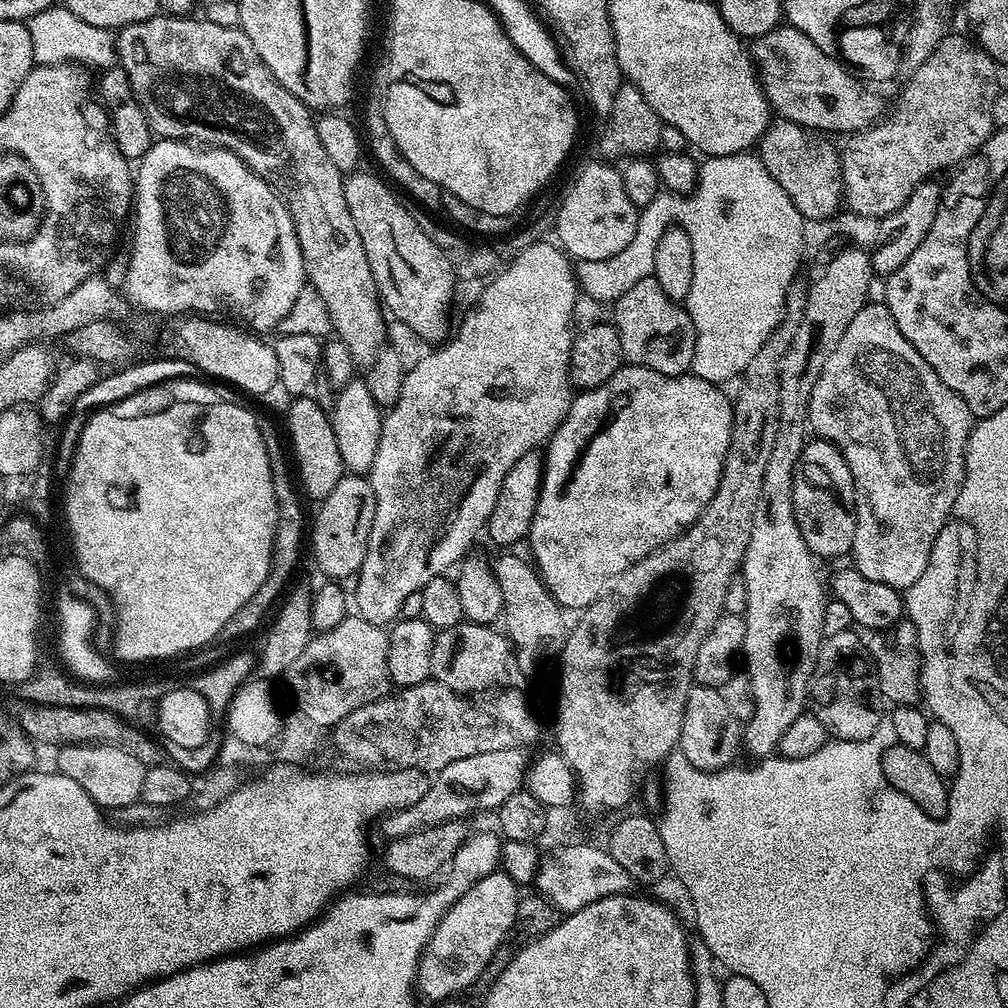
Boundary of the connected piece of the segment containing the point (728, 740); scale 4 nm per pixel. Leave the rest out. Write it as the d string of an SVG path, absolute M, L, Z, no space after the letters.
M696 684L689 690L678 750L690 763L707 772L729 767L735 761L732 759L741 755L742 721L734 718L730 706L726 706L726 698L721 689Z

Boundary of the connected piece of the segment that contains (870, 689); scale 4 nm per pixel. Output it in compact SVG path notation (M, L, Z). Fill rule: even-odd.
M851 629L827 637L820 645L819 656L808 683L809 701L816 717L835 738L862 741L870 738L881 724L886 701L875 668L875 659L861 638Z

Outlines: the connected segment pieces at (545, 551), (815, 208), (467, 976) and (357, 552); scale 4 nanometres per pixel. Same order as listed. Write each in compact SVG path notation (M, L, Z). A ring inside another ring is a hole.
M622 366L616 371L614 378L597 388L581 391L573 399L566 418L560 423L551 440L547 441L544 480L540 483L540 497L536 502L534 518L526 537L527 543L532 543L531 559L534 561L534 567L561 609L564 607L583 610L589 604L597 603L617 576L621 576L627 568L634 566L642 558L646 558L655 548L661 548L668 541L675 540L704 513L705 506L718 490L718 482L724 472L724 455L732 433L733 401L729 397L727 400L720 391L717 385L695 374L663 376L649 368Z
M776 118L758 141L762 166L786 190L795 208L807 220L829 221L842 206L841 153L828 140L831 139L798 123Z
M503 870L490 873L471 885L470 890L461 892L445 912L420 956L420 964L416 967L419 995L428 1000L447 1002L459 997L459 992L466 991L471 984L475 985L490 958L515 929L519 901L518 885Z
M346 474L330 490L330 494L325 500L319 501L316 512L316 521L310 524L310 548L312 544L312 556L316 559L316 564L325 572L327 579L332 582L344 582L344 579L355 577L360 571L362 562L366 558L366 546L370 538L370 530L374 522L374 510L376 509L376 499L374 498L374 486L371 479L364 474Z

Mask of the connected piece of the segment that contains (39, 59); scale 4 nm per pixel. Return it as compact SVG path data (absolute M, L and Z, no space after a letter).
M53 5L32 16L26 23L30 30L35 65L78 63L92 68L108 68L117 63L113 33L82 21L63 5Z

